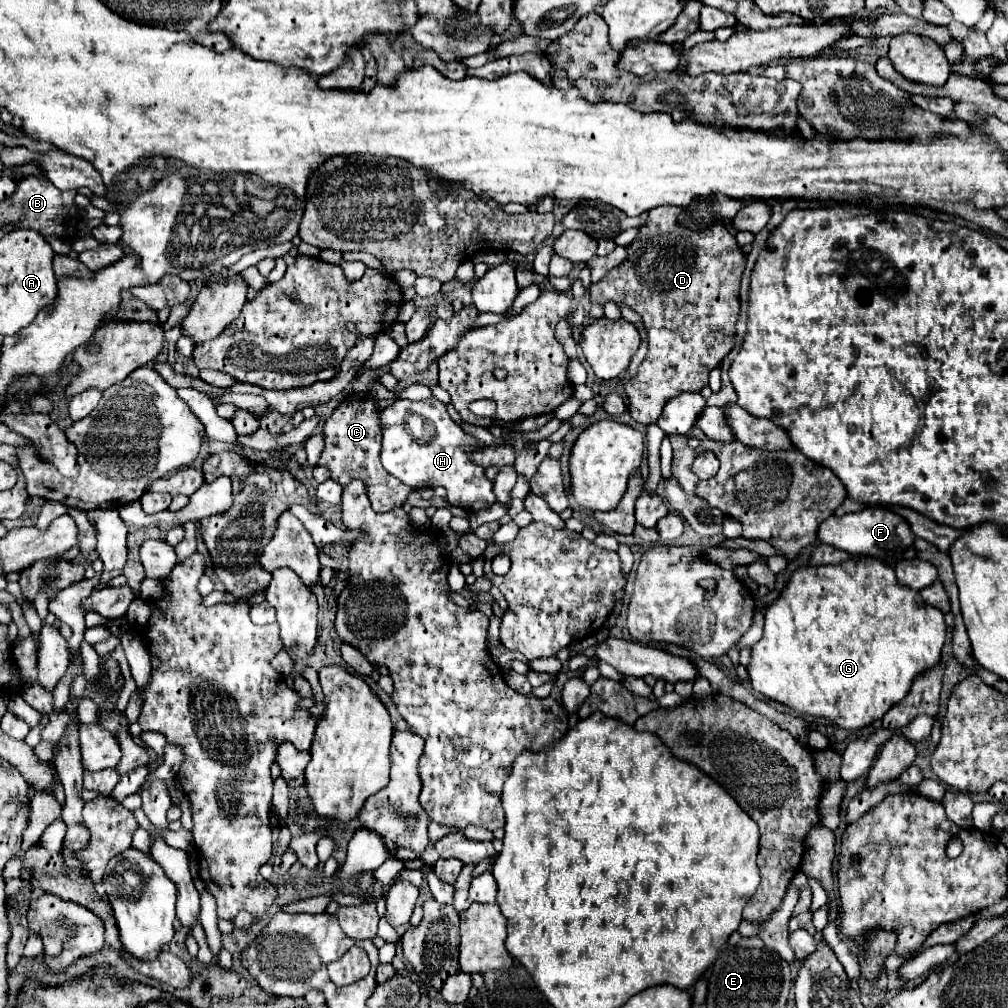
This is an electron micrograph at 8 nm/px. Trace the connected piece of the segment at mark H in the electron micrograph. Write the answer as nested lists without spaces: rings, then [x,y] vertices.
[[[430,397],[424,401],[396,399],[390,407],[380,411],[382,421],[382,465],[384,469],[414,489],[428,489],[442,485],[448,503],[466,511],[488,509],[496,503],[494,481],[484,473],[484,467],[468,461],[468,449],[476,449],[480,439],[466,433],[460,423],[454,423],[446,405]]]

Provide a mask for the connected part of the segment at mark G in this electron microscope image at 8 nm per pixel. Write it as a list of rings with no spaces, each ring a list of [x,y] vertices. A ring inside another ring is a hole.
[[[866,557],[866,559],[852,559],[852,561],[846,561],[846,563],[840,563],[840,565],[804,567],[804,569],[798,569],[796,573],[792,573],[792,577],[790,577],[788,585],[782,589],[778,601],[774,601],[766,609],[764,637],[752,647],[752,661],[748,665],[748,675],[750,675],[754,691],[762,693],[764,697],[768,697],[772,701],[778,701],[780,705],[784,705],[784,707],[788,707],[788,709],[792,709],[800,715],[822,717],[822,719],[828,719],[834,727],[856,731],[856,729],[868,727],[874,721],[882,719],[888,713],[890,707],[894,707],[896,703],[900,703],[908,695],[908,691],[910,691],[910,687],[912,687],[912,683],[918,675],[922,675],[928,669],[934,669],[934,667],[940,665],[940,651],[942,651],[944,639],[946,639],[944,615],[936,607],[926,605],[918,591],[908,589],[904,585],[898,585],[894,569],[880,563],[878,559],[868,559]]]

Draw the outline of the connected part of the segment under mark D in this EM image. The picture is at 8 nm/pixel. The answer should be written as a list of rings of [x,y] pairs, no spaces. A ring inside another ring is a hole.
[[[656,207],[638,237],[628,245],[628,259],[608,271],[598,283],[590,285],[592,301],[604,303],[612,299],[616,303],[630,305],[644,321],[648,333],[648,355],[638,367],[638,373],[624,375],[624,391],[630,401],[630,417],[642,425],[656,423],[662,407],[668,399],[692,391],[698,393],[708,385],[708,373],[732,351],[736,343],[736,321],[740,315],[740,277],[744,273],[746,257],[736,237],[724,227],[724,223],[712,223],[706,231],[678,227],[674,221],[674,207]]]

